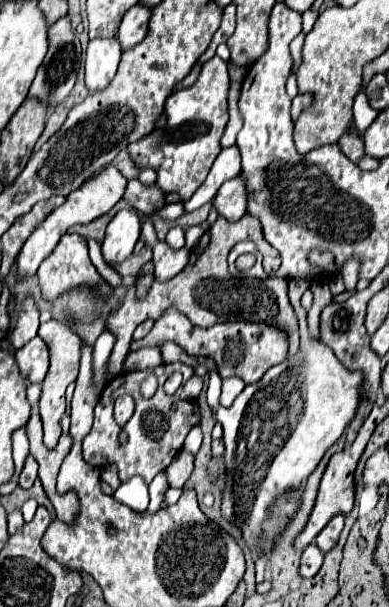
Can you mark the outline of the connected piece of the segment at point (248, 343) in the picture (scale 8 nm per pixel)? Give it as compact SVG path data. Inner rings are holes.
M169 307L155 321L153 329L141 341L133 341L131 351L137 351L141 347L151 347L151 345L163 345L163 341L175 341L179 347L187 351L187 355L215 359L221 379L239 377L247 385L259 381L267 373L267 369L285 361L287 357L287 333L283 333L283 329L279 329L277 325L263 325L259 321L229 321L229 323L219 323L219 325L201 329L201 327L195 327L175 307Z

